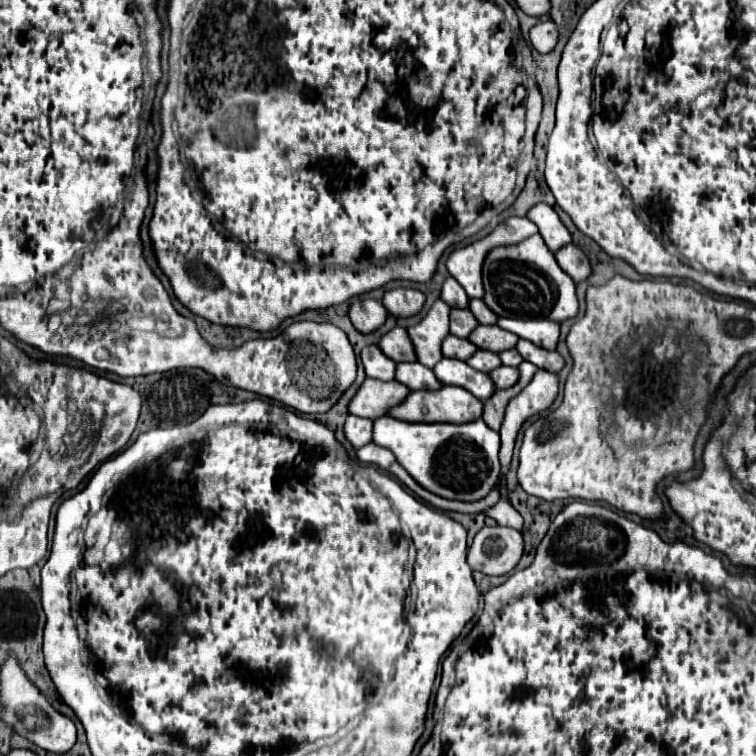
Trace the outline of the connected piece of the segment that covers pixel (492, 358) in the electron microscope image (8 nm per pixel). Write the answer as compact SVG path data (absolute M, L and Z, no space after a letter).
M479 349L473 357L467 359L467 365L471 365L473 369L477 371L483 371L483 373L489 373L493 369L497 369L501 365L501 359L497 353L491 353L491 351L483 351Z

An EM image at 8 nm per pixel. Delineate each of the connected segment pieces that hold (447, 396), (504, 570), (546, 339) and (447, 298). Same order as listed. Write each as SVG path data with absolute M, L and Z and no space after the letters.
M441 387L439 391L413 391L409 397L389 411L391 417L401 421L417 421L417 423L467 423L471 419L479 419L483 415L483 401L473 397L463 387Z
M483 527L469 547L467 563L485 575L507 575L523 555L523 535L511 527Z
M501 317L497 321L499 327L519 335L521 339L527 339L531 343L535 343L537 347L543 347L547 351L553 351L557 347L557 339L559 339L559 323L553 323L549 319L505 319Z
M449 277L449 279L443 283L441 299L443 299L449 307L461 307L461 309L465 309L467 303L469 303L467 293L463 291L463 287L461 287L453 277Z

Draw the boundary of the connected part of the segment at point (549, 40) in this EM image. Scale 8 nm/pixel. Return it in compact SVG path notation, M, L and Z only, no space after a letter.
M551 19L537 23L537 25L531 29L529 37L531 37L531 45L533 45L539 53L551 53L551 51L555 49L557 41L559 41L557 27L555 27L555 23L551 23Z

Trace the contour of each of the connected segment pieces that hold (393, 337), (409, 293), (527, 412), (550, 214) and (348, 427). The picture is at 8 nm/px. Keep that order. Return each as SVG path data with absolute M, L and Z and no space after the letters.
M395 327L391 329L379 343L381 351L391 357L393 361L401 363L401 361L417 361L415 359L415 349L411 343L411 337L407 335L407 331L403 327Z
M393 289L383 297L385 309L395 317L411 317L421 311L425 295L417 289Z
M539 369L533 377L533 381L515 397L509 401L507 411L505 411L505 419L501 425L501 451L499 451L499 459L503 469L509 467L511 457L513 457L513 449L515 449L515 441L517 441L517 433L521 429L521 425L535 413L549 409L557 397L559 391L559 377L555 373L547 373L543 369Z
M543 203L535 205L527 217L539 227L541 237L545 239L547 247L555 253L561 247L565 247L565 243L571 243L571 235L567 231L567 227L561 223L561 219L557 217L557 213L553 211L553 207L547 207Z
M349 415L345 421L345 437L351 441L351 445L355 449L371 443L371 419L363 419L363 417L355 417Z

